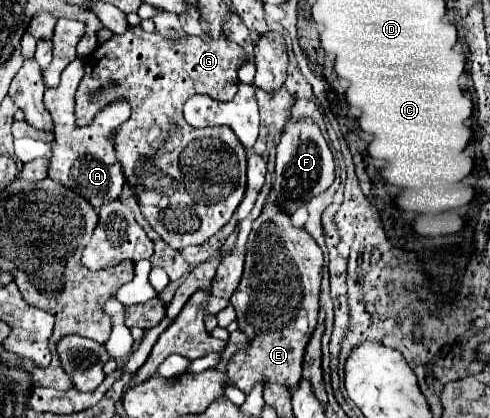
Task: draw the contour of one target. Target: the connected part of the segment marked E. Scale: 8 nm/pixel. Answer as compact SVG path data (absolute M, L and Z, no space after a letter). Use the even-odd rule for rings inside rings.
M266 200L262 214L252 222L246 248L244 276L230 304L238 314L240 330L248 334L250 342L246 350L232 356L228 376L244 394L248 394L258 380L262 384L286 384L292 390L302 378L304 348L318 322L322 250L304 228L292 224L290 214L284 214L272 200Z

